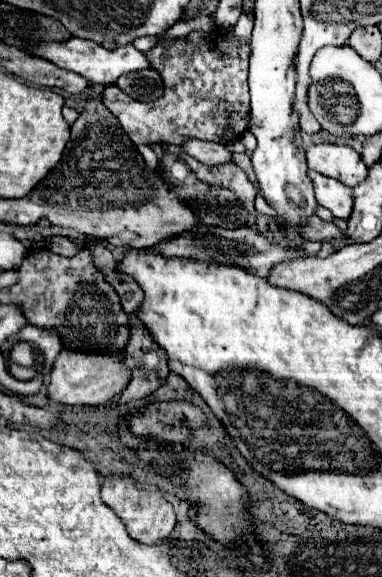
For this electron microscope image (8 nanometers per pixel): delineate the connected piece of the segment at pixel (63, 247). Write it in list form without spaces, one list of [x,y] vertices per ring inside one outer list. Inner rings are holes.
[[[57,238],[57,254],[61,256],[75,256],[79,252],[77,244],[67,240],[67,238]]]

